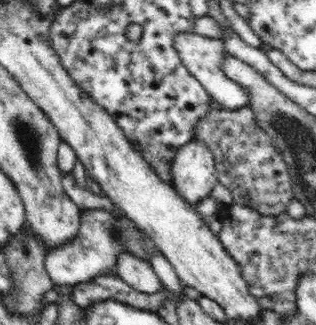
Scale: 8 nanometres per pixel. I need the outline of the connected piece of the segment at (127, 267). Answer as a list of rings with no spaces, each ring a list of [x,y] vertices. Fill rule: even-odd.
[[[127,251],[116,257],[116,273],[127,284],[145,294],[165,289],[150,263]]]

